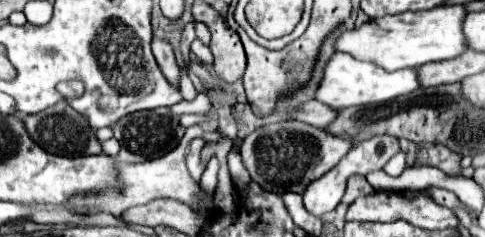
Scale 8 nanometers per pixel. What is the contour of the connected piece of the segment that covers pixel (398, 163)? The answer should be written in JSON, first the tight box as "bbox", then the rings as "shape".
{"bbox":[384,152,406,176],"shape":[[[400,152],[400,154],[396,154],[396,156],[386,164],[384,172],[386,172],[388,176],[400,176],[400,174],[404,172],[404,168],[406,168],[406,158],[404,158],[404,152]]]}

